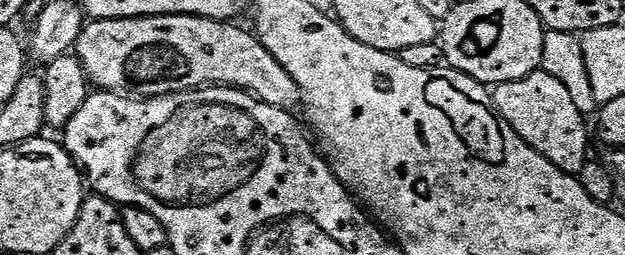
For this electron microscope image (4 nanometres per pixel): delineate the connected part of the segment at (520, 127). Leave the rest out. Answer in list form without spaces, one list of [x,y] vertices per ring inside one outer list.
[[[542,70],[530,72],[525,78],[494,85],[495,110],[502,120],[537,154],[541,154],[562,172],[579,174],[589,160],[587,155],[587,122],[573,102],[572,95],[555,77]]]

